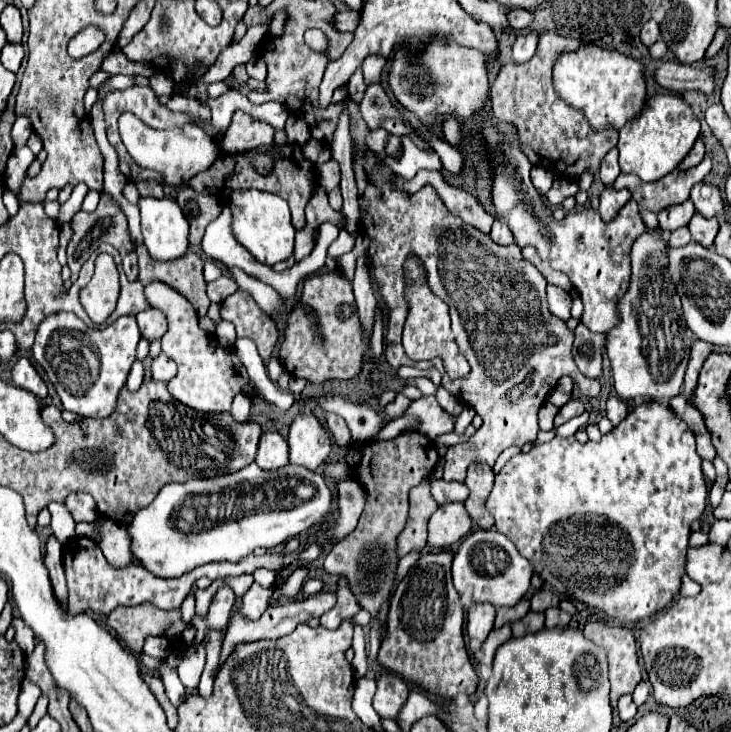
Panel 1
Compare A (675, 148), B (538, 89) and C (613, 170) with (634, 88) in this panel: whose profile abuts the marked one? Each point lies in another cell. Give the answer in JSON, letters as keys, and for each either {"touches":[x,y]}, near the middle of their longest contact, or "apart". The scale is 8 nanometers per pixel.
{"A":{"touches":[635,114]},"B":{"touches":[576,107]},"C":"apart"}

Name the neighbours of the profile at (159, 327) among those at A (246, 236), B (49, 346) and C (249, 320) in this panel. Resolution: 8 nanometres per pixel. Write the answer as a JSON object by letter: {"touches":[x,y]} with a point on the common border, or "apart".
{"A":"apart","B":{"touches":[138,326]},"C":"apart"}

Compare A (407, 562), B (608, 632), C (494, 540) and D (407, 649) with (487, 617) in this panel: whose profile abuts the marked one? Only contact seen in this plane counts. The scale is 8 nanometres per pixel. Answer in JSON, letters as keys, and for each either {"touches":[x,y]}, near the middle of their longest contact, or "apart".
{"A":"apart","B":"apart","C":{"touches":[484,602]},"D":{"touches":[464,624]}}

